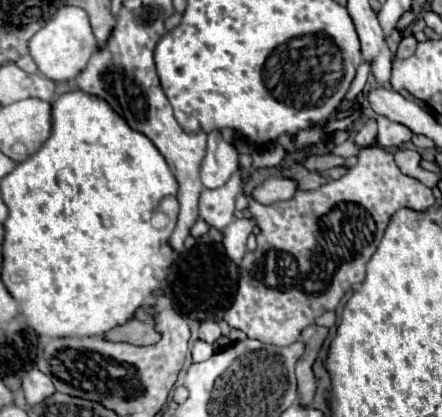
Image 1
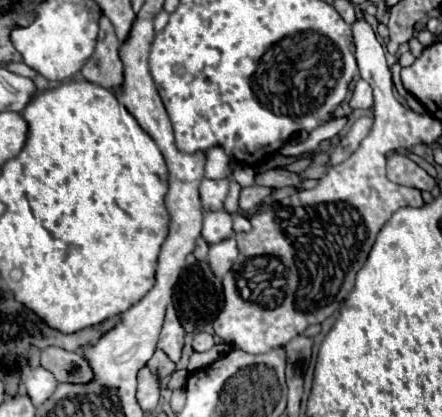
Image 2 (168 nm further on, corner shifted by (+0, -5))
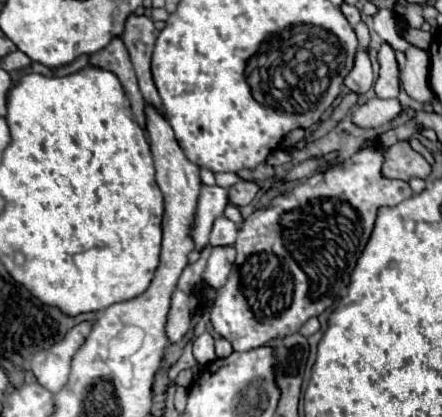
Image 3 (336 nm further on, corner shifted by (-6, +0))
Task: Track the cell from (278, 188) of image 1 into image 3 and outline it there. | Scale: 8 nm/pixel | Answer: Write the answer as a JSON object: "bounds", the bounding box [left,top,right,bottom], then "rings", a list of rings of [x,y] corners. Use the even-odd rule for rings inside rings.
{"bounds":[227,181,259,207],"rings":[[[239,181],[237,185],[229,187],[227,191],[229,191],[229,201],[233,205],[241,207],[241,205],[249,205],[253,201],[255,193],[259,191],[259,185],[253,181]]]}

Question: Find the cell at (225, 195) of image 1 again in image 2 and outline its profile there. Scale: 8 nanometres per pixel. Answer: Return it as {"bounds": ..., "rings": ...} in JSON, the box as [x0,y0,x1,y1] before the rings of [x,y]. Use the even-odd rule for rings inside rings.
{"bounds":[201,210,233,244],"rings":[[[227,210],[219,212],[203,212],[203,232],[201,236],[209,242],[215,244],[219,240],[225,240],[233,236],[233,216]]]}

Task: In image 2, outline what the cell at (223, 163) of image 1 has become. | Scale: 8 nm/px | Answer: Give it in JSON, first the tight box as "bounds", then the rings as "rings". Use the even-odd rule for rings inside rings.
{"bounds":[199,178,229,210],"rings":[[[203,178],[199,192],[201,192],[201,202],[205,210],[221,210],[223,200],[229,192],[229,178],[221,178],[221,180]]]}

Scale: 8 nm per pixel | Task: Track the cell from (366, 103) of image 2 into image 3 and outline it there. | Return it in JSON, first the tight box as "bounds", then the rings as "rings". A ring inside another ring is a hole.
{"bounds":[345,49,373,93],"rings":[[[359,49],[355,55],[355,65],[345,77],[345,85],[355,93],[365,93],[367,89],[371,89],[371,83],[373,83],[373,69],[371,69],[369,55],[367,51]]]}

